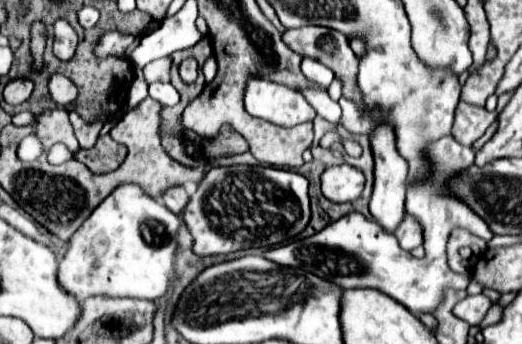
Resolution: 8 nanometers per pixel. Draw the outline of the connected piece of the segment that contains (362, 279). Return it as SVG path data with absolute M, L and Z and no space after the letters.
M440 138L438 142L428 146L428 152L434 162L434 176L428 182L420 182L420 186L412 184L406 194L406 206L414 206L418 212L430 212L430 234L428 234L428 250L422 260L410 256L406 250L402 250L396 242L396 236L386 232L384 228L376 226L376 222L366 220L360 212L350 212L342 216L336 222L330 222L324 230L316 232L310 238L292 242L288 246L280 246L276 250L268 250L264 256L272 262L278 262L280 266L292 266L302 268L306 272L312 272L320 278L328 278L334 284L342 288L372 288L380 290L386 296L394 298L396 302L404 304L414 316L420 314L434 314L438 306L444 302L444 292L448 288L462 290L468 286L468 282L458 282L456 272L448 266L448 254L446 246L450 240L450 234L456 228L464 228L474 236L480 236L484 240L490 240L494 234L490 232L488 224L476 216L466 204L452 196L442 196L442 182L446 176L452 176L464 168L468 168L474 158L476 150L472 146L462 146L452 138Z

